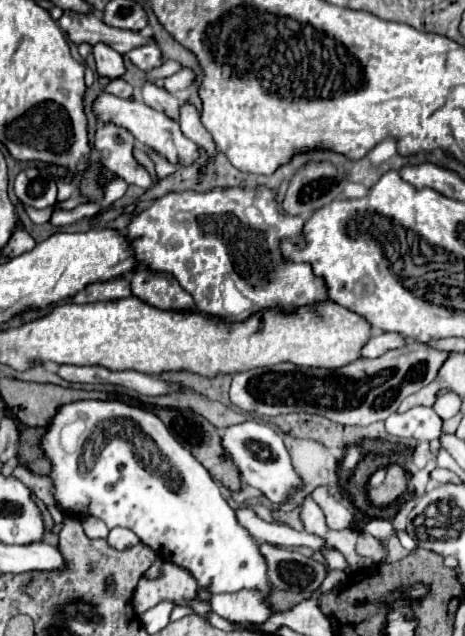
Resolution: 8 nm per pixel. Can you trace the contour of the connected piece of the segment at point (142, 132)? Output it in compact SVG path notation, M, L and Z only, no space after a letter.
M101 92L95 100L93 100L93 112L97 116L99 122L107 124L115 124L115 126L121 126L125 130L129 130L135 140L143 146L143 148L153 148L157 150L161 156L165 156L171 164L181 164L181 166L189 166L195 162L197 158L197 144L191 142L187 136L183 136L183 132L179 130L179 124L175 120L171 120L169 116L165 114L159 114L157 110L151 110L141 98L137 100L123 100L123 98L117 98L113 94L107 94L107 92Z

